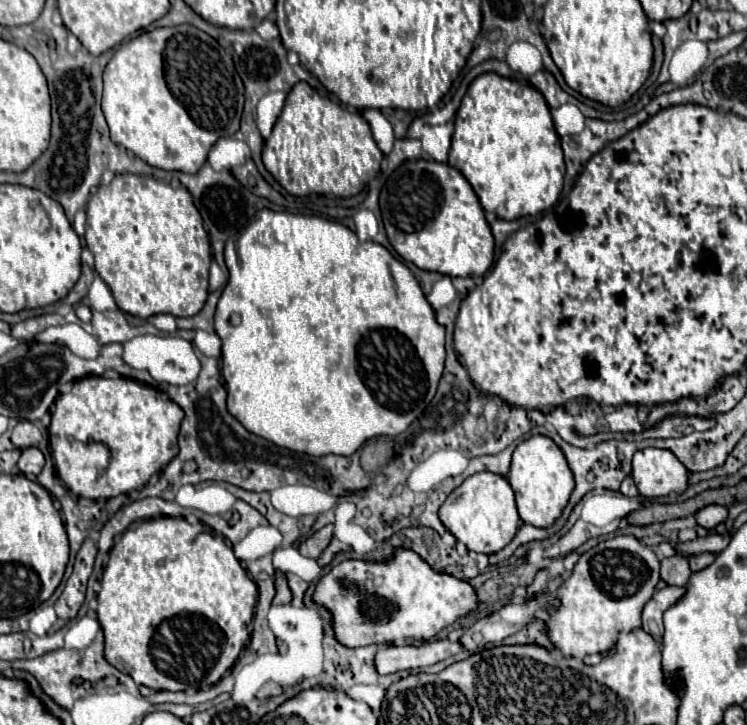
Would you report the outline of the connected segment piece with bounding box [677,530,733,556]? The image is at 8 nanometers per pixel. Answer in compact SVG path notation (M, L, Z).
M727 530L727 534L709 534L705 538L697 538L693 542L683 542L683 544L677 544L677 552L683 554L683 556L691 556L691 552L721 552L729 540L731 540L731 532Z

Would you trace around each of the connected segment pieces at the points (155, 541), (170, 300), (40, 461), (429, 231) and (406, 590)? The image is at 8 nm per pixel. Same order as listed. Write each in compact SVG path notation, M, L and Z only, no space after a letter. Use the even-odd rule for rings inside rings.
M159 516L159 518L151 518L151 520L143 520L137 528L129 528L125 530L113 544L111 552L109 552L109 562L105 564L103 570L103 578L101 578L101 592L97 594L97 618L99 624L103 628L105 634L105 660L115 666L117 670L121 670L123 674L131 676L135 680L137 686L149 686L151 690L199 690L203 684L211 686L215 682L221 680L221 676L233 666L233 662L237 660L237 656L241 654L245 642L249 640L249 628L247 624L253 618L253 606L257 600L255 592L255 582L247 576L247 572L241 568L239 560L233 554L233 548L227 544L227 540L209 530L207 526L179 526L179 524L189 524L185 518L171 518L171 516Z
M117 174L109 184L101 184L97 188L97 192L91 196L89 204L87 204L87 230L85 230L85 242L87 242L87 248L89 252L93 254L95 258L95 270L97 274L101 276L101 280L109 286L115 302L117 302L117 308L125 314L131 314L135 318L151 318L155 314L173 314L173 316L195 316L205 300L207 300L209 294L209 284L207 284L207 278L209 278L209 262L211 262L211 246L209 236L203 228L203 220L199 216L199 210L195 208L193 200L191 200L191 194L187 192L187 188L179 186L179 188L173 188L171 184L165 184L161 180L155 180L153 176L143 176L143 174Z
M25 448L21 452L21 458L19 458L19 464L17 466L19 466L19 470L23 474L37 476L41 472L43 464L45 464L45 458L43 458L43 454L41 454L39 448Z
M435 160L403 162L381 190L383 224L395 252L421 270L455 276L483 276L495 254L495 240L485 212L467 178Z
M397 548L389 560L367 562L367 560L343 560L333 566L325 576L319 578L313 592L313 602L331 612L335 640L347 648L359 648L369 644L389 644L389 646L421 646L445 626L451 626L461 616L475 612L479 598L475 588L453 574L433 570L417 552L411 548Z

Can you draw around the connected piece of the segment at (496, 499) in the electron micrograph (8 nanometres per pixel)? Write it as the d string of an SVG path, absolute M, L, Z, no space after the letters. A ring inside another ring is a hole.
M477 472L469 476L461 486L457 486L443 502L439 518L459 542L463 542L469 550L483 554L499 552L513 540L517 528L521 526L511 484L505 476L493 472Z

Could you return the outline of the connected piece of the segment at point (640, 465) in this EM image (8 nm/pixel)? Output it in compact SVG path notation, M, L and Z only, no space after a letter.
M643 448L635 452L631 476L645 498L661 498L687 490L687 470L671 450Z

